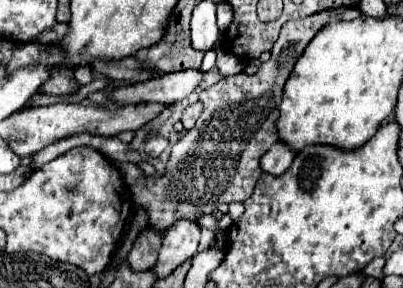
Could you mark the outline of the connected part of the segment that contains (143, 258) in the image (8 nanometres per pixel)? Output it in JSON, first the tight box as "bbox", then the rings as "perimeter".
{"bbox":[128,229,162,271],"perimeter":[[[144,229],[136,237],[136,241],[128,253],[130,267],[134,271],[144,271],[144,269],[154,267],[160,247],[162,247],[162,233],[156,229]]]}

